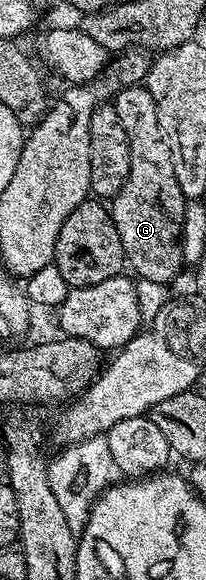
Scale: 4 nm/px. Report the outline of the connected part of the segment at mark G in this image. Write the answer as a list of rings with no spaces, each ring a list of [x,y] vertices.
[[[144,84],[127,87],[112,104],[131,147],[129,178],[111,201],[113,222],[123,243],[128,268],[133,268],[132,272],[142,281],[168,286],[183,268],[181,232],[187,202],[183,191],[179,191],[179,179],[175,179],[169,140],[161,130],[155,99],[151,99],[151,91]]]

